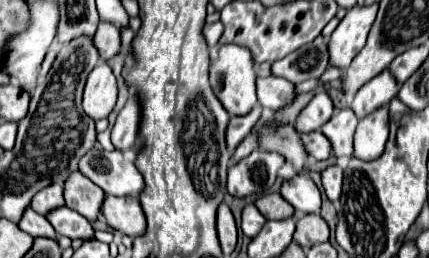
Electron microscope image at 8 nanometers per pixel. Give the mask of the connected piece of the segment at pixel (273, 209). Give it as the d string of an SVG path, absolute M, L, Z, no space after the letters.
M276 192L260 196L254 204L256 204L256 208L262 212L262 216L266 220L284 220L284 218L294 214L294 208Z

